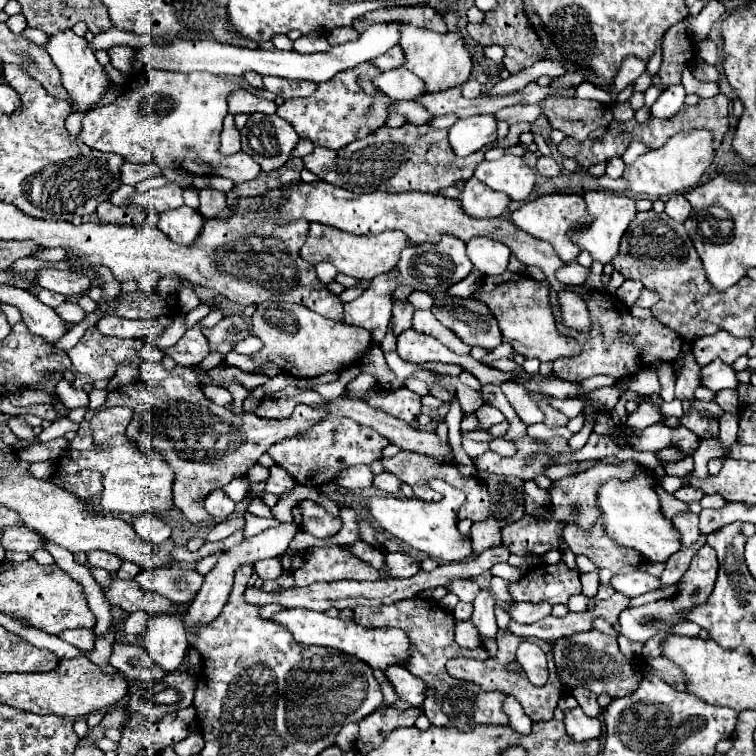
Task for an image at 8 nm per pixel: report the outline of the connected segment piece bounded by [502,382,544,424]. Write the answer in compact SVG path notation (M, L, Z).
M504 382L502 384L502 392L508 398L508 402L512 404L512 408L516 410L516 414L520 416L520 420L524 424L534 424L534 422L542 422L544 414L538 410L538 406L532 402L532 398L528 396L528 392L524 392L524 388L516 382Z

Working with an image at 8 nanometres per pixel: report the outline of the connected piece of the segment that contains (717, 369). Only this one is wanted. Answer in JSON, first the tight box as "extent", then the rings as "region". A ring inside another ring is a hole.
{"extent":[702,358,738,392],"region":[[[720,358],[702,368],[702,386],[718,392],[724,388],[738,388],[738,378],[732,366],[724,364]]]}

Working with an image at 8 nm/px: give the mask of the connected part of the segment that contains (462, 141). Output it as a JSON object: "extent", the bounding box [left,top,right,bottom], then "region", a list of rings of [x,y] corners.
{"extent":[448,114,496,156],"region":[[[490,114],[458,120],[448,128],[448,140],[454,154],[468,156],[496,140],[496,120]]]}

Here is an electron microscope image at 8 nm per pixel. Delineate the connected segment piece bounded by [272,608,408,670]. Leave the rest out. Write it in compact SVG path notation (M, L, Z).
M286 608L276 612L272 620L284 626L298 644L336 648L340 652L348 652L368 662L372 668L386 670L386 666L390 664L400 664L400 658L408 658L408 636L400 628L364 628L364 626L358 626L354 620L344 620L340 616L330 618L324 612L316 612L308 608Z

